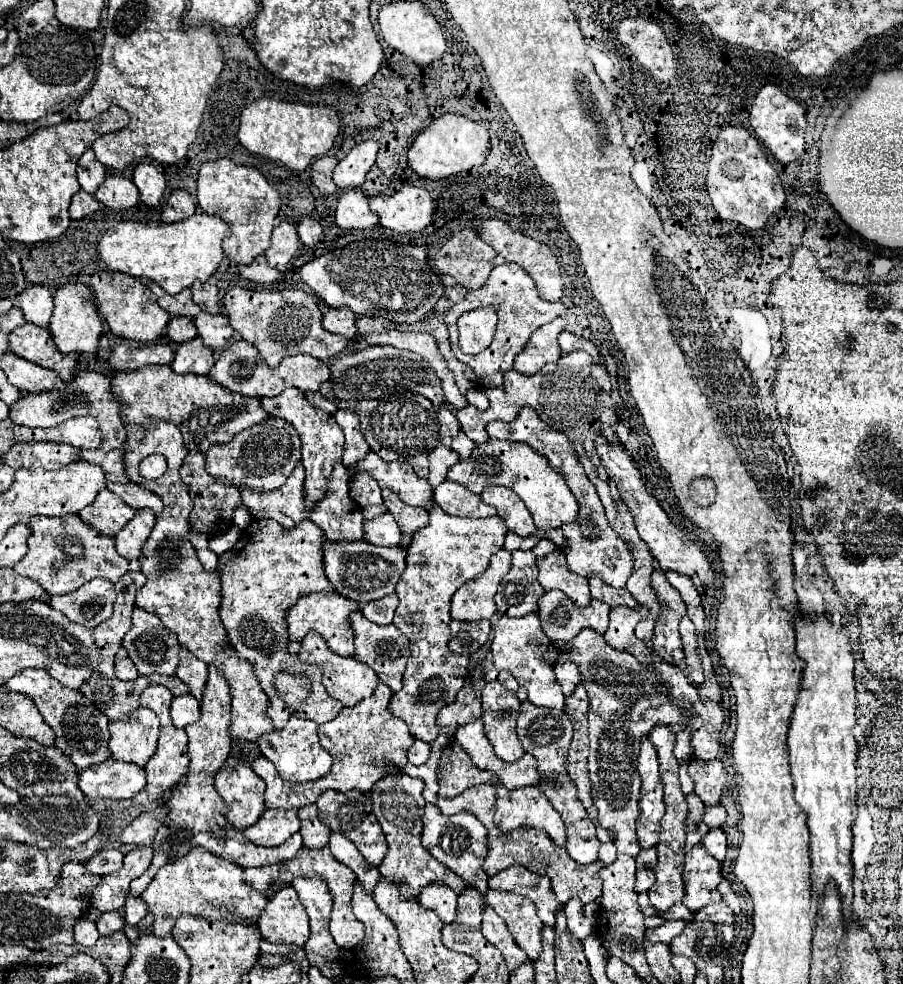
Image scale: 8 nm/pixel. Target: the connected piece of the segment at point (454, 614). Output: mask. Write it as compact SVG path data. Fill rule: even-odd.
M503 548L491 558L489 568L483 574L465 582L453 594L451 618L461 620L461 622L491 618L495 614L493 596L497 592L501 578L509 572L509 566L511 566L511 552Z

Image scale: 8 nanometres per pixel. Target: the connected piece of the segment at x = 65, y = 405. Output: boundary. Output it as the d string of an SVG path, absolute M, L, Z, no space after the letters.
M81 372L75 382L69 382L61 390L49 390L49 392L29 394L29 396L21 398L15 406L11 406L9 418L13 422L17 422L17 426L29 426L29 428L53 426L53 424L59 424L63 420L69 420L69 418L75 418L75 416L85 416L85 414L97 418L100 430L103 432L103 444L97 449L81 450L81 459L103 468L107 488L111 492L115 492L119 498L123 498L123 502L127 506L151 508L157 514L163 506L161 500L153 492L143 490L137 484L133 484L125 474L124 454L127 434L125 434L125 426L119 418L119 404L109 392L109 384L111 384L111 380L101 372Z

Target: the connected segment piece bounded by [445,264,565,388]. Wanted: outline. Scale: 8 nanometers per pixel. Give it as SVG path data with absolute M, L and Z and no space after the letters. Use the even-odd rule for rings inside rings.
M503 264L503 266L497 266L491 270L489 274L489 280L485 282L483 288L477 288L477 290L471 290L465 300L461 300L459 304L455 304L447 318L445 318L445 324L449 326L449 334L451 334L451 348L455 352L455 356L469 364L477 378L479 378L479 384L481 388L497 388L501 386L503 382L503 372L505 370L511 370L513 368L513 360L517 356L517 352L521 352L527 344L527 340L531 338L531 334L541 326L541 324L547 324L551 320L555 320L557 316L563 316L565 314L565 306L561 302L545 302L543 298L539 298L537 294L537 288L535 288L535 282L529 274L525 274L523 268L519 268L517 264ZM480 306L493 306L493 310L497 312L497 330L495 330L495 338L493 338L493 344L483 350L481 354L477 356L467 356L461 348L459 348L459 332L457 332L457 318L455 316L461 316L463 312L469 312L479 308Z

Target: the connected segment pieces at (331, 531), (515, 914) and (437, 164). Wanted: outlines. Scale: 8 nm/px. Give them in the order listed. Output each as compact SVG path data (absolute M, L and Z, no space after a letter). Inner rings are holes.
M337 462L333 478L329 480L329 498L315 504L309 520L313 520L333 542L353 542L363 538L363 514L361 508L349 498L347 468Z
M489 890L485 894L485 902L505 920L517 946L523 948L531 960L537 960L541 954L543 922L539 920L533 902L519 894L497 890Z
M443 114L441 118L433 120L413 142L413 146L407 152L409 166L423 178L439 180L447 178L451 174L459 174L463 170L469 170L473 166L479 166L485 162L489 154L489 132L479 122L473 122L459 114Z

